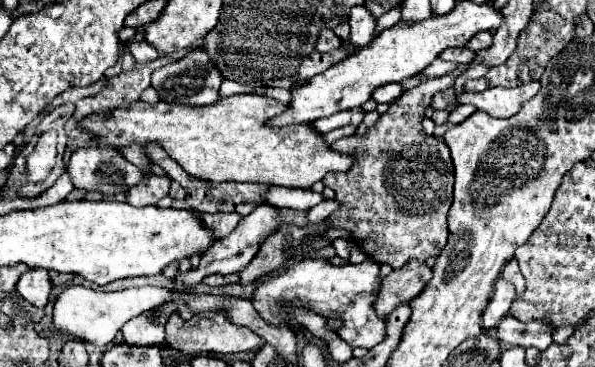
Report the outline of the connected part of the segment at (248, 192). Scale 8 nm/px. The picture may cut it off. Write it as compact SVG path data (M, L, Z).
M153 142L149 146L143 146L143 152L151 164L161 166L171 176L171 180L177 180L187 190L185 202L189 208L193 208L197 212L239 212L241 216L247 216L259 204L263 204L263 196L271 188L271 186L241 184L241 182L205 182L199 178L193 178L191 174L185 174L185 170L181 170L181 166L177 166L177 162L173 162L169 158L169 154L165 154L165 150L161 150L161 146L153 146Z

